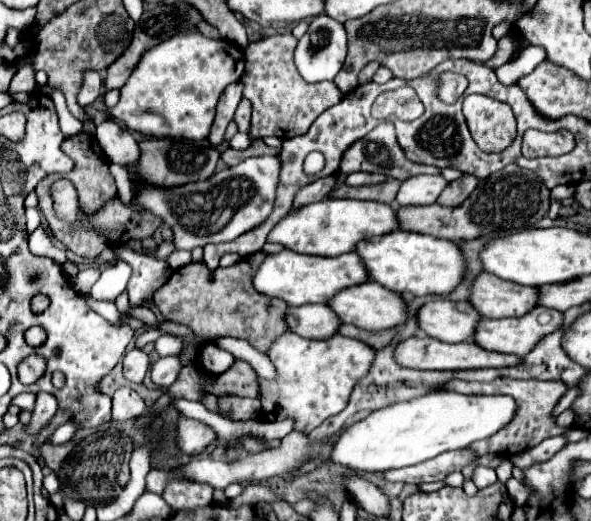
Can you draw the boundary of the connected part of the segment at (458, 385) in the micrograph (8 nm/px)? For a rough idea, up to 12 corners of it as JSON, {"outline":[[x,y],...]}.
{"outline":[[449,380],[445,390],[507,394],[513,420],[469,446],[477,456],[519,454],[559,436],[551,410],[563,382]]}

